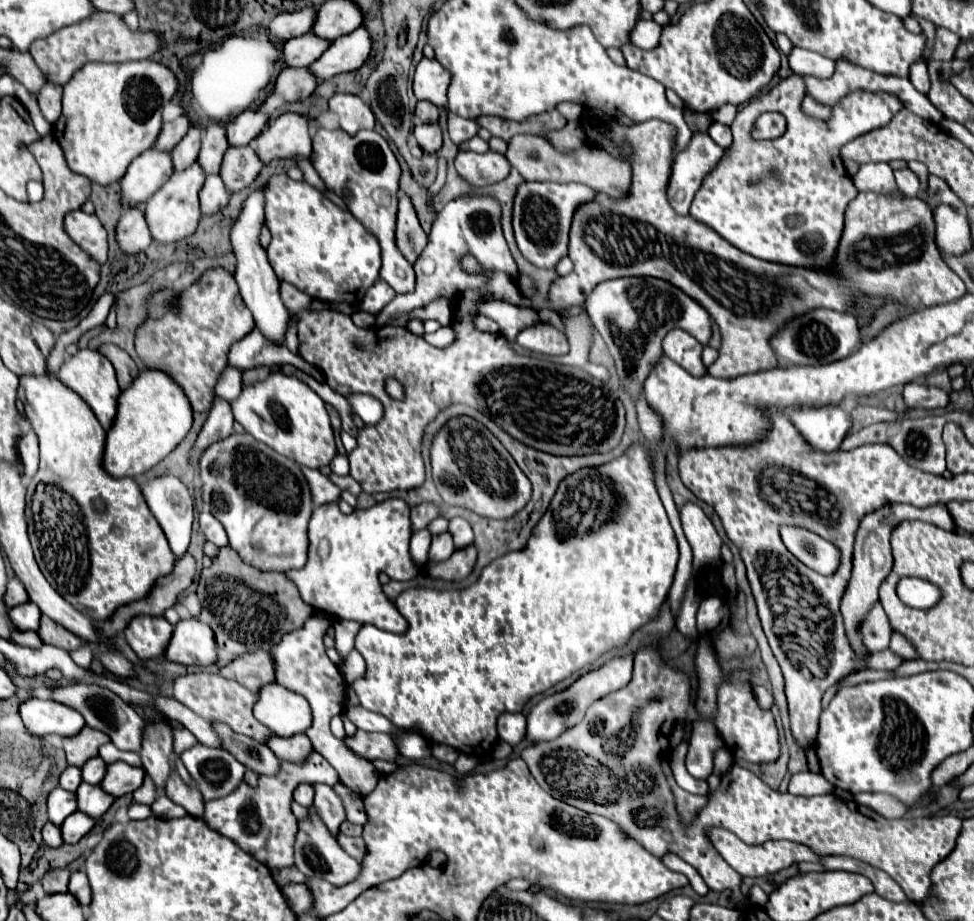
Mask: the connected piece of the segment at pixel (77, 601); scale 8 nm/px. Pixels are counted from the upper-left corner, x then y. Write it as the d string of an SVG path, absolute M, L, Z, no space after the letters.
M45 371L45 375L23 375L19 399L25 405L25 415L31 421L41 445L41 465L27 487L29 539L37 565L41 567L45 579L49 579L49 583L57 587L57 591L61 591L73 607L87 607L91 609L87 613L93 619L105 621L117 607L137 601L141 595L145 597L157 577L171 573L175 555L169 551L165 533L161 531L157 519L153 519L153 513L149 511L135 479L113 479L102 467L105 429L97 423L91 407L49 371Z

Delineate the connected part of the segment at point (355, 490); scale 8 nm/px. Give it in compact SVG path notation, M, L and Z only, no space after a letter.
M331 473L329 475L329 479L337 485L337 487L341 487L341 489L347 489L347 491L351 491L353 495L359 495L361 493L361 487L359 487L359 483L353 479L353 477L339 477L339 475L335 475L335 473Z

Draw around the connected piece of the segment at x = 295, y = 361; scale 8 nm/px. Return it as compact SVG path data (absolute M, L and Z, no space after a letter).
M253 329L241 341L237 341L229 351L229 365L241 367L241 371L247 371L253 367L273 367L273 365L283 365L283 363L291 363L291 365L303 369L305 373L309 373L311 377L315 377L319 383L325 383L323 375L317 367L313 367L307 361L303 361L301 357L293 355L287 347L283 347L283 345L279 347L279 345L271 343L257 329Z

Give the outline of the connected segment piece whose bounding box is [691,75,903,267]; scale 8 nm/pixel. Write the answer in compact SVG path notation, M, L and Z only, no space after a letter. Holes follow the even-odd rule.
M791 75L783 79L779 85L775 85L769 93L751 99L745 107L737 111L737 117L731 123L733 143L731 147L725 149L721 163L717 163L717 167L709 175L705 175L691 203L691 217L705 223L713 231L717 231L723 239L727 239L731 245L735 245L737 249L753 257L775 261L775 263L785 263L785 265L829 267L835 255L833 251L837 249L837 243L843 231L845 207L857 195L851 175L847 173L839 157L839 147L843 147L849 139L855 139L867 131L887 125L903 105L895 95L889 95L889 93L857 91L841 99L841 103L833 107L833 117L829 119L829 123L823 123L823 121L807 117L801 111L803 97L805 97L803 79L799 75ZM767 111L783 113L783 117L787 119L787 131L775 141L753 139L751 135L753 123L757 121L761 113L767 113ZM753 179L757 179L755 185L751 185Z

